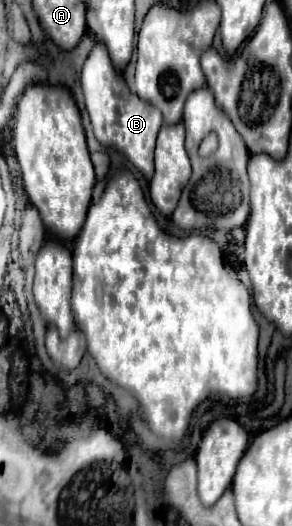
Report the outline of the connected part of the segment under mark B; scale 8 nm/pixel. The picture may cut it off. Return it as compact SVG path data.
M94 44L88 60L84 62L80 84L96 140L126 154L126 158L150 180L150 176L154 174L156 136L162 126L162 114L158 112L158 108L142 102L128 90L122 74L114 70L104 44Z

